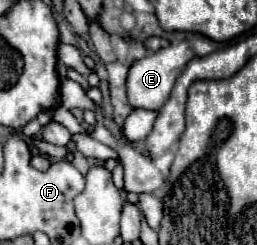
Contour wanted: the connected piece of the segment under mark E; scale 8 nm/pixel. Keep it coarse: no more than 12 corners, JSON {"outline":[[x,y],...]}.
{"outline":[[183,40],[135,60],[131,108],[159,110],[193,50]]}

